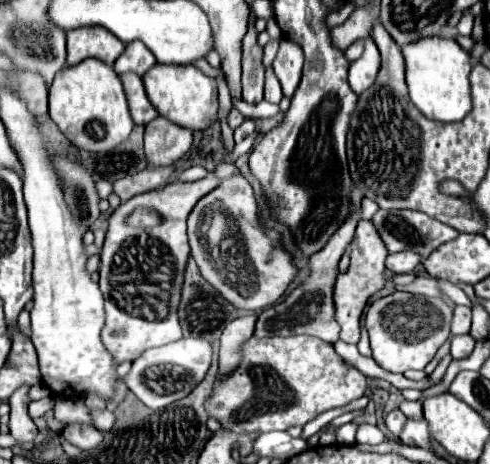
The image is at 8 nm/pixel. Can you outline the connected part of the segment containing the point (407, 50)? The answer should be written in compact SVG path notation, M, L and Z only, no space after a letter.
M421 38L413 46L403 46L405 56L405 78L409 86L411 102L419 112L437 122L461 122L473 110L471 98L471 56L457 44L455 38Z

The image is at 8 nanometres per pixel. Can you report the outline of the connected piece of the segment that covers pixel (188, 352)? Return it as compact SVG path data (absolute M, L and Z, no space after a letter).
M181 338L173 344L145 350L125 376L127 388L151 410L161 410L171 402L185 398L205 376L211 364L211 346L199 338Z

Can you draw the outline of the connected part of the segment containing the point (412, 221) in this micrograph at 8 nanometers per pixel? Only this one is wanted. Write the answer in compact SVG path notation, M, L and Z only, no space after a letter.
M379 210L371 222L375 224L381 240L385 242L385 246L391 254L411 250L411 252L421 256L421 264L431 256L433 250L437 250L437 246L459 236L459 232L455 228L441 224L441 222L437 222L437 220L429 218L427 214L417 212L417 210Z

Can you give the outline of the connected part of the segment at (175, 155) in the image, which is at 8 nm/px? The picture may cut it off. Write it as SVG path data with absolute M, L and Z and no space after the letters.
M157 116L145 126L145 154L153 166L169 166L177 162L193 142L189 128L177 126L163 116Z

